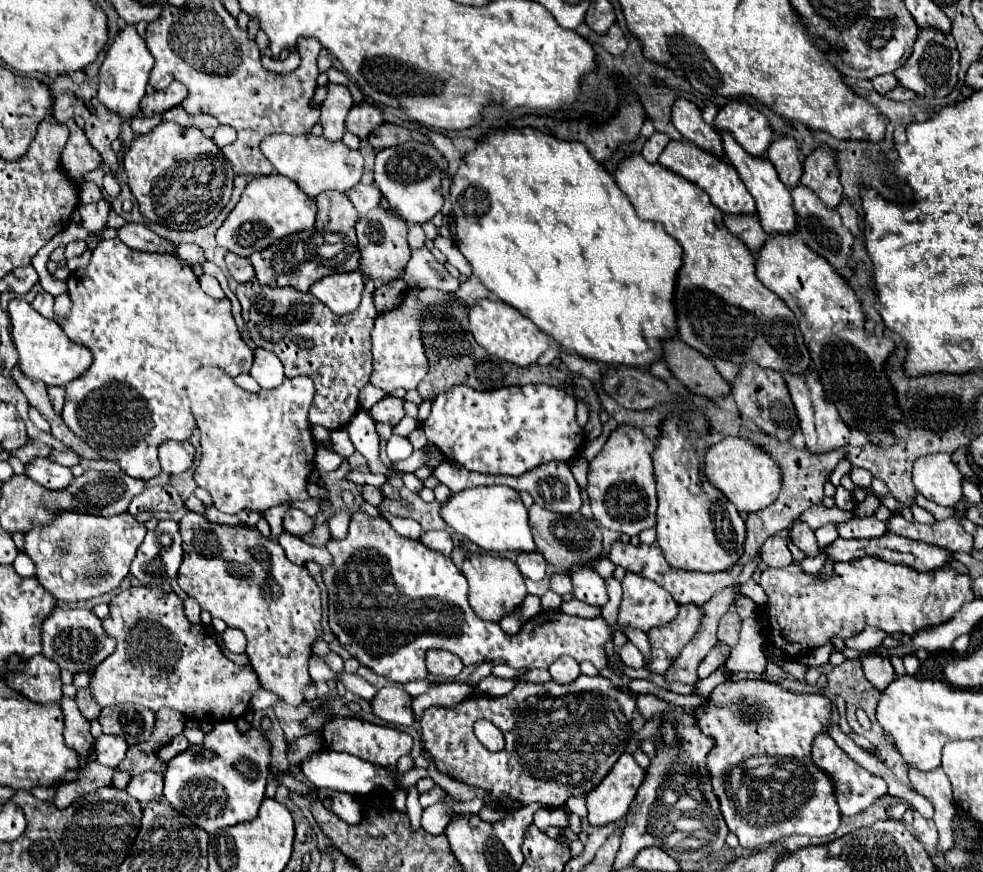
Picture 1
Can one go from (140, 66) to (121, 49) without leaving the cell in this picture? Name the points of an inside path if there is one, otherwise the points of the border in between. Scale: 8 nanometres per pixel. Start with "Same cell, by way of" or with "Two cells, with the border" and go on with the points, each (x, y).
Same cell, by way of (126, 63)

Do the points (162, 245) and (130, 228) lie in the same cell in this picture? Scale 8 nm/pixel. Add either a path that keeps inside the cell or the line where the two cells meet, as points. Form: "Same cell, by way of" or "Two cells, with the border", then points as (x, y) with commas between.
Same cell, by way of (158, 247), (136, 241)

